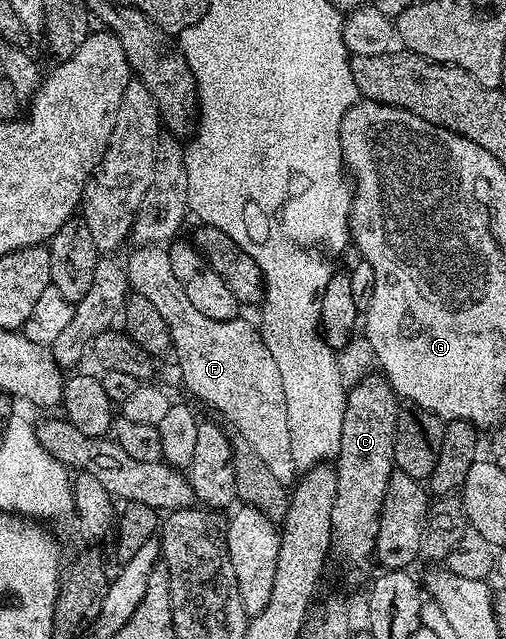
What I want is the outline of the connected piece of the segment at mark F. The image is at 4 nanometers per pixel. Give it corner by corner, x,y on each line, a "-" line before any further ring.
143,245
135,250
130,262
125,263
129,285
133,293
145,296
160,311
160,316
168,320
172,354
178,357
178,370
187,388
234,425
236,433
252,444
252,452
264,460
276,480
293,483
296,467
292,460
284,384
280,380
280,368
276,368
276,360
272,360
264,344
261,329
255,323
253,326
245,316
227,322
204,316
204,312
184,296
180,280
172,273
169,249
161,245

